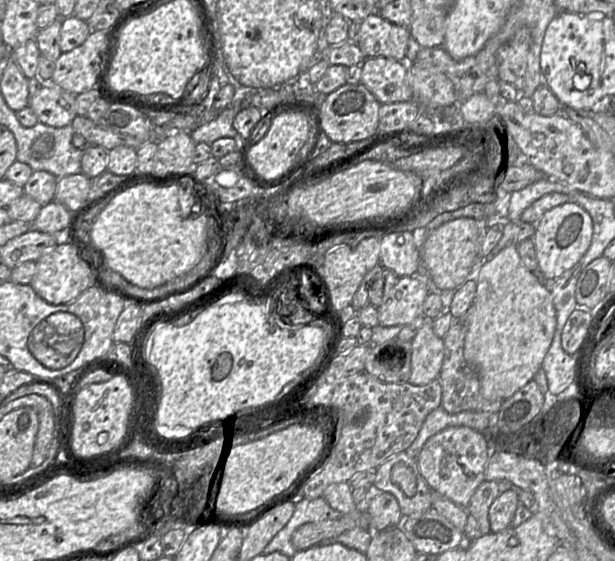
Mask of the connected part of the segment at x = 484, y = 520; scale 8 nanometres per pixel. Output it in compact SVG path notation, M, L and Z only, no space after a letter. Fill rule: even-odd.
M507 479L484 480L474 492L467 508L468 514L473 515L478 524L481 535L491 533L488 511L492 502L505 491L513 488Z

